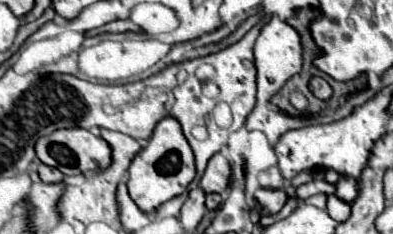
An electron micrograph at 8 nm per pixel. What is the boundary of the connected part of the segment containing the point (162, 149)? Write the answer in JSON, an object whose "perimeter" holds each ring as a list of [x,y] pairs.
{"perimeter":[[[167,116],[155,126],[149,144],[135,156],[135,160],[129,166],[129,182],[127,182],[129,196],[139,206],[141,212],[155,214],[163,202],[183,194],[193,178],[195,178],[195,160],[191,146],[179,128],[179,122]]]}

